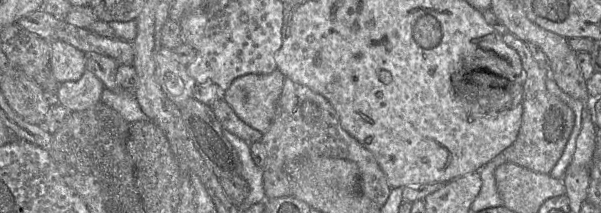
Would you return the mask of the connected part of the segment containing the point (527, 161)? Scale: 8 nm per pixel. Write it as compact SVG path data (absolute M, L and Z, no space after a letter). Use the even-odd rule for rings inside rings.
M510 32L502 38L509 47L517 51L524 70L521 127L516 140L502 153L508 162L534 172L549 174L563 154L572 132L575 123L574 112L567 104L548 92L546 80L550 76L549 69L537 63L527 44Z

